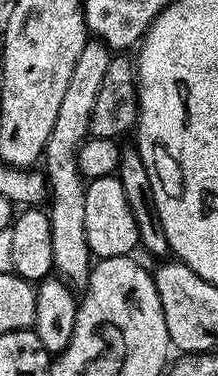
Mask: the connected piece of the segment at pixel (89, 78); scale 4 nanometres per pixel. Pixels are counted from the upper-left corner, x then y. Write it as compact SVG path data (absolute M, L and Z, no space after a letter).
M86 39L79 58L75 58L75 70L71 70L71 82L67 82L67 91L63 93L63 102L59 105L59 118L55 118L51 138L47 138L47 146L43 153L43 171L49 181L47 211L51 224L53 267L60 279L77 290L84 289L86 282L89 281L91 267L91 253L83 226L85 184L81 171L77 169L77 151L90 135L89 120L92 118L96 96L107 76L107 66L110 66L114 57L110 48L100 40Z

